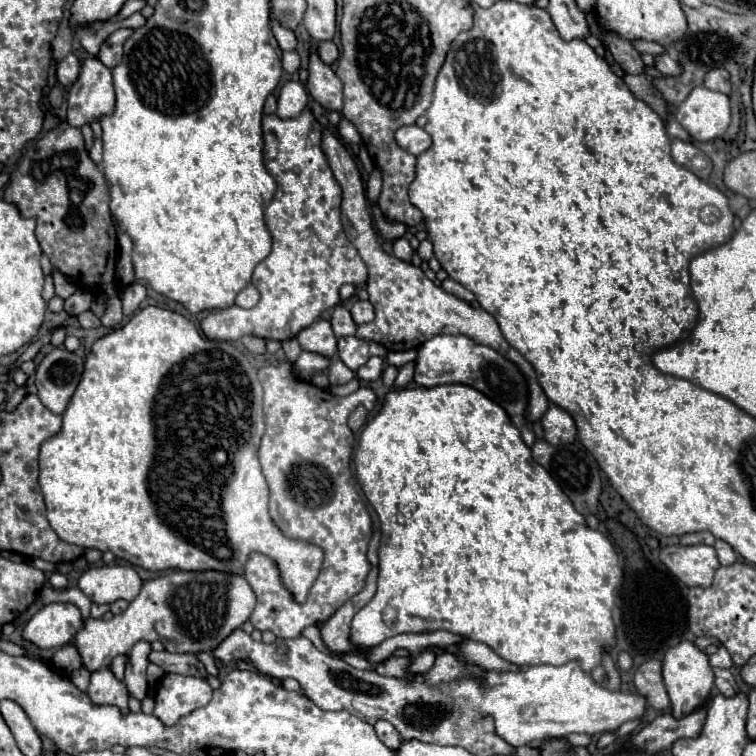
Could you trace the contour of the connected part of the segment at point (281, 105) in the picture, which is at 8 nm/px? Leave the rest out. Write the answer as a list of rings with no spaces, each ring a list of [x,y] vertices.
[[[290,80],[282,86],[280,90],[280,96],[278,96],[278,116],[280,118],[296,118],[304,112],[308,104],[308,92],[306,88],[296,82],[296,80]]]

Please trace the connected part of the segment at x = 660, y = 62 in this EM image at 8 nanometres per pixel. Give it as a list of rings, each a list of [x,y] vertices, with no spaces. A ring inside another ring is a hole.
[[[668,52],[654,56],[654,66],[656,66],[664,76],[678,76],[678,74],[682,72],[682,68],[678,66],[678,62],[676,62]]]

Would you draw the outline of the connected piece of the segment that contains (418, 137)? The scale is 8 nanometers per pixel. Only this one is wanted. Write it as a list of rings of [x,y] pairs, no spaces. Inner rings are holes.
[[[410,124],[410,126],[402,126],[396,130],[396,142],[400,144],[402,150],[418,156],[422,154],[426,148],[430,148],[432,140],[430,140],[430,134],[416,126],[416,124]]]

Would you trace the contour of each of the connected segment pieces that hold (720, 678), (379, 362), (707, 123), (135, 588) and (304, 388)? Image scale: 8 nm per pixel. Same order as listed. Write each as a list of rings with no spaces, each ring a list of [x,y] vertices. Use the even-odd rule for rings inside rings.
[[[714,668],[714,674],[716,674],[716,688],[718,688],[720,694],[730,698],[730,696],[736,696],[740,692],[738,686],[736,686],[736,680],[732,678],[732,674],[728,670]]]
[[[370,358],[370,366],[362,366],[358,372],[356,372],[356,376],[360,378],[360,380],[376,380],[376,378],[380,378],[380,374],[382,374],[382,366],[384,366],[384,360],[382,358]]]
[[[698,86],[674,110],[676,120],[696,142],[720,138],[730,124],[730,100],[722,92]]]
[[[94,566],[82,574],[78,588],[96,604],[112,604],[116,600],[134,600],[142,588],[142,580],[132,566]]]
[[[282,362],[278,366],[264,366],[260,368],[258,378],[264,388],[264,422],[266,422],[266,434],[262,436],[258,456],[260,456],[262,472],[270,486],[270,516],[286,536],[318,544],[324,550],[324,562],[314,586],[310,588],[308,600],[304,604],[296,604],[292,596],[288,594],[288,590],[280,584],[276,564],[262,554],[250,554],[244,576],[258,598],[258,604],[250,616],[250,622],[260,632],[270,630],[278,638],[298,638],[304,628],[328,620],[346,600],[358,594],[364,588],[366,576],[370,572],[370,564],[366,560],[366,548],[372,536],[372,520],[366,510],[366,504],[362,502],[356,490],[356,482],[350,470],[354,434],[348,428],[348,414],[358,404],[366,408],[374,408],[376,394],[370,388],[360,388],[350,396],[338,398],[330,394],[328,390],[316,388],[314,384],[308,384],[296,378],[290,362]]]

